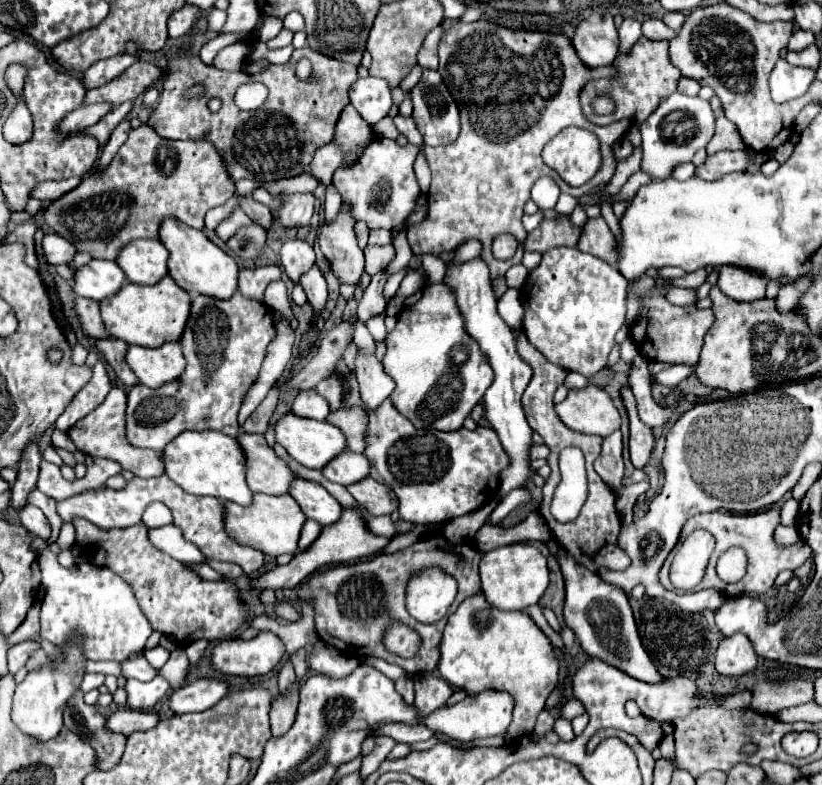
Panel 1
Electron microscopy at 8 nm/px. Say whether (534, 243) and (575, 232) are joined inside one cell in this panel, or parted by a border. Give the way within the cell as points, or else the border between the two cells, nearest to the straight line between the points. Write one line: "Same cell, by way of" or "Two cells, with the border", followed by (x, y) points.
Same cell, by way of (554, 241)

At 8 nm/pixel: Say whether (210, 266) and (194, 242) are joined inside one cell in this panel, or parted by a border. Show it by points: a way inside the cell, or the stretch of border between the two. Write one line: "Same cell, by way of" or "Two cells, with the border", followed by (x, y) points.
Same cell, by way of (198, 254)

